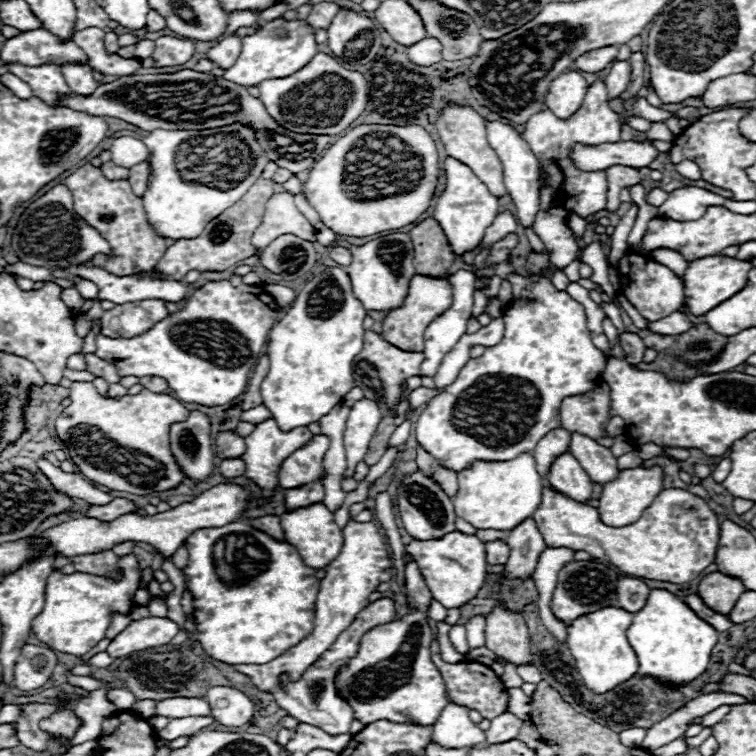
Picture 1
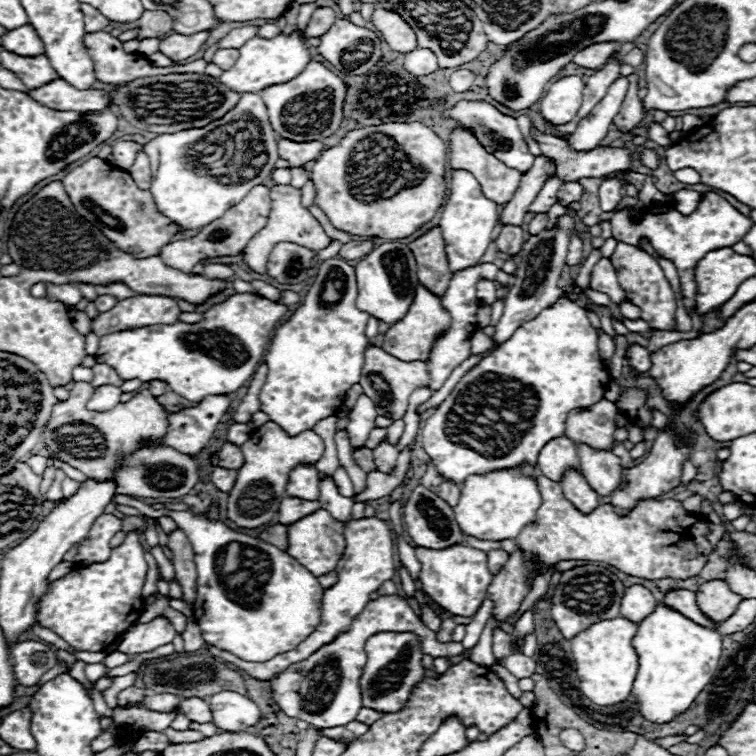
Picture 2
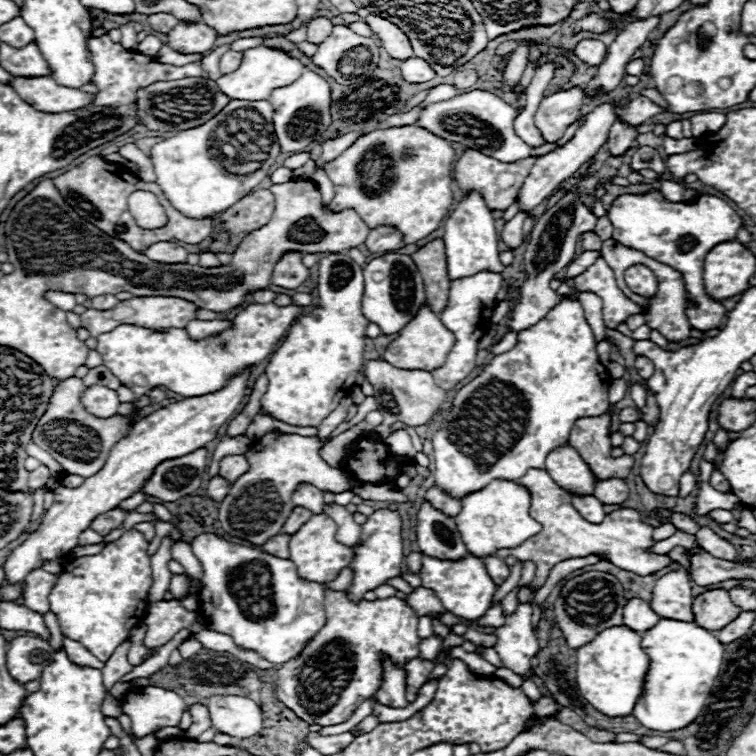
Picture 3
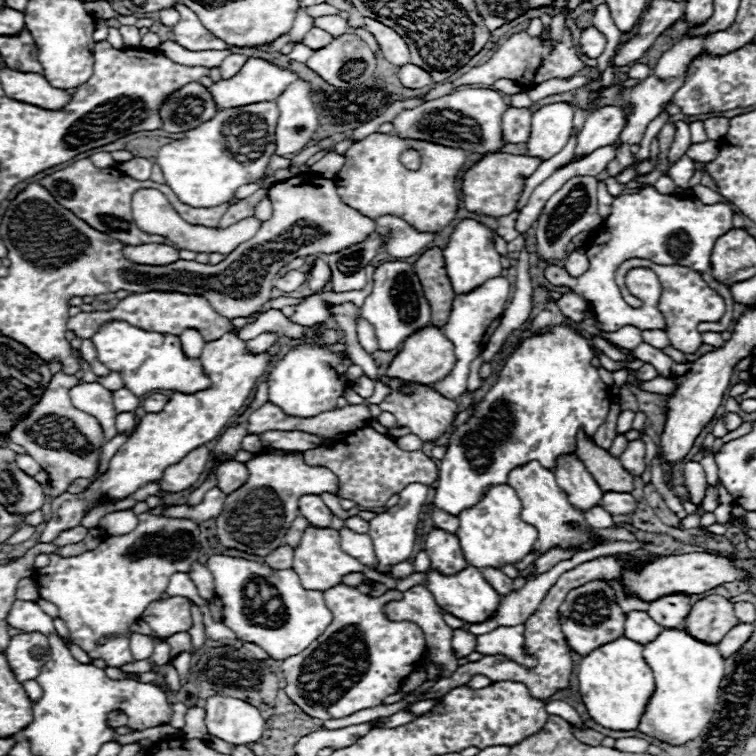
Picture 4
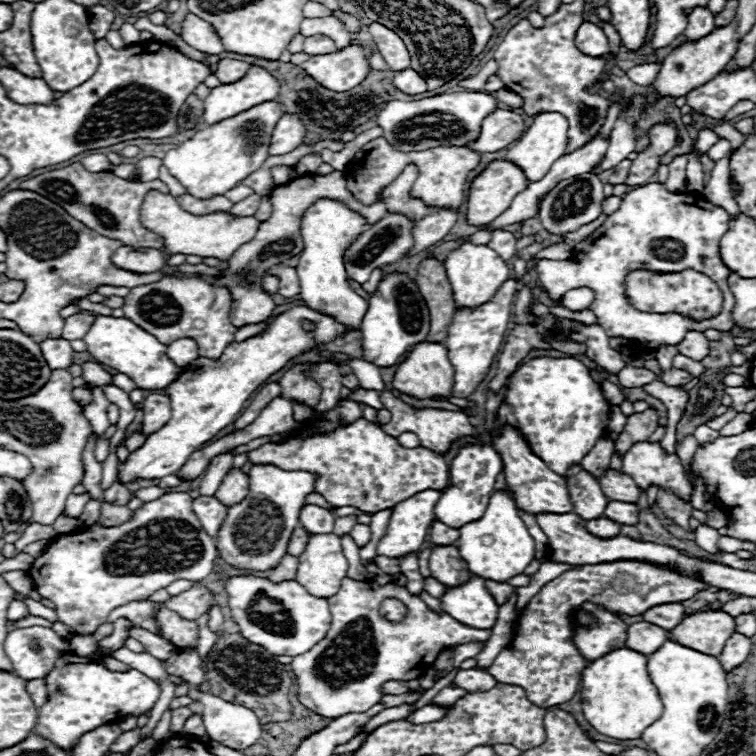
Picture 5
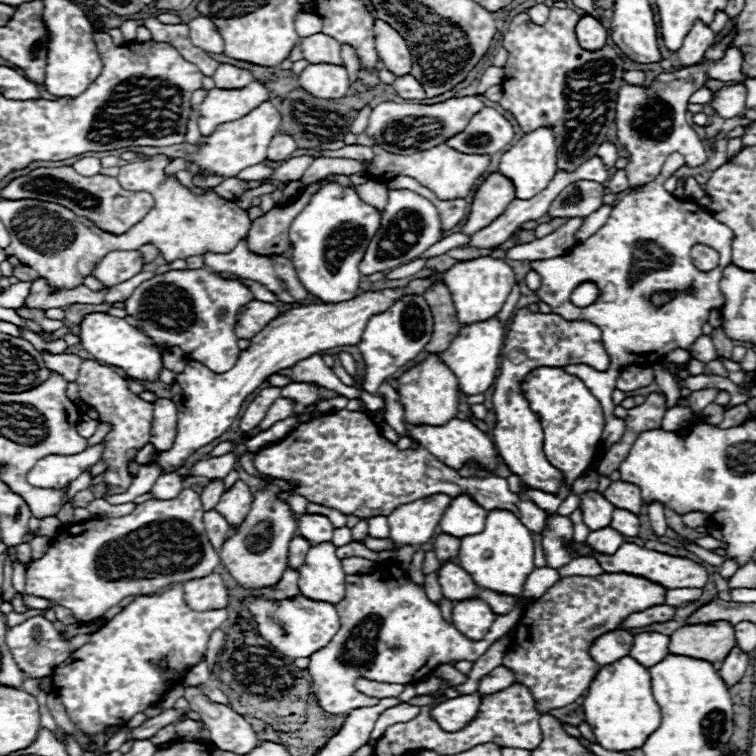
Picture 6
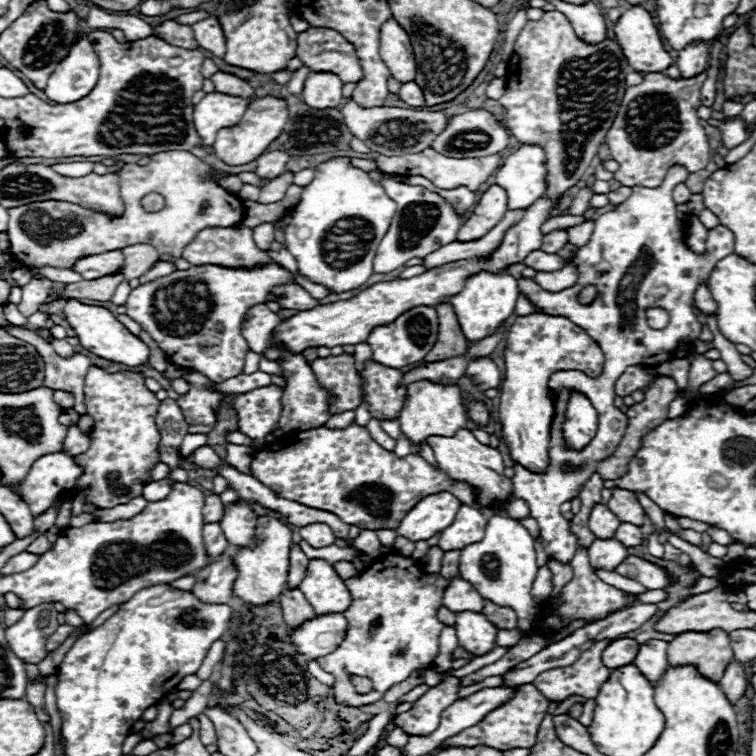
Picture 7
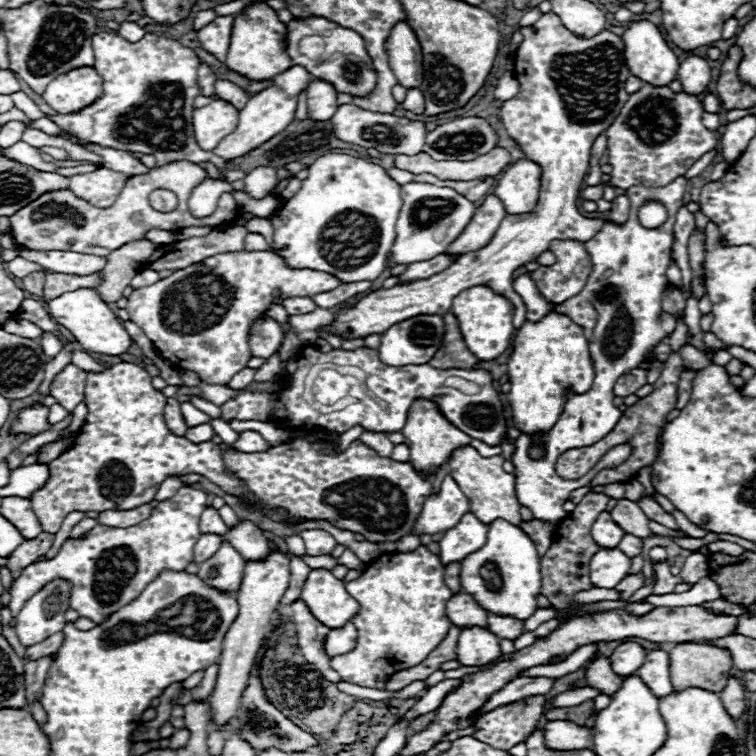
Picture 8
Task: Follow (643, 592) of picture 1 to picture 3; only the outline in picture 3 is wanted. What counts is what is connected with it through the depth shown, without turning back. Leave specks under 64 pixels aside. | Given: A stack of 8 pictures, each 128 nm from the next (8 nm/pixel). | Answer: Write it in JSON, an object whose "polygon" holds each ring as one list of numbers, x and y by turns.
{"polygon":[[630,598,624,604,624,624,628,624,628,628,632,628,636,632,646,632,658,620,660,620,660,616,650,608,650,602,646,602,642,598]]}

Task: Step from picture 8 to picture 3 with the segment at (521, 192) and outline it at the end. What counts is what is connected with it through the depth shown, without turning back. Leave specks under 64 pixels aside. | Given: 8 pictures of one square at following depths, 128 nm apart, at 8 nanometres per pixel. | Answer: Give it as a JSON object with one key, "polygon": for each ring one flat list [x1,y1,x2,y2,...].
{"polygon":[[572,86,568,90,560,90,542,98,536,110,536,128,540,130,546,142,558,142,566,128,580,120,580,110,584,104,584,90,580,86]]}

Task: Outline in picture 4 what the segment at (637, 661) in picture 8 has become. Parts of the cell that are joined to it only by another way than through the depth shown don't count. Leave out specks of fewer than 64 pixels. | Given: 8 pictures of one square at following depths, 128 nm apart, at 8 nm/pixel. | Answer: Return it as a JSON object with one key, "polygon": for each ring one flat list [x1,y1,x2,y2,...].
{"polygon":[[590,580,580,588,574,588,568,592,564,604,560,606,560,626,566,636,568,646,578,652,580,656,586,656,600,644,606,644,610,640,616,640,624,634,624,620,626,614,616,602,616,592,608,582]]}

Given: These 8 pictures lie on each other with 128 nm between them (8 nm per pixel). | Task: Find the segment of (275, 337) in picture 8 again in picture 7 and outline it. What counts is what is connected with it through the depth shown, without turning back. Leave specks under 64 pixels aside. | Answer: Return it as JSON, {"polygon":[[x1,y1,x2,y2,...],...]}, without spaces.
{"polygon":[[256,304,256,308,250,308,242,324,242,336,246,338,250,350,262,354,270,346,270,334,280,322,282,318,268,310,266,304]]}

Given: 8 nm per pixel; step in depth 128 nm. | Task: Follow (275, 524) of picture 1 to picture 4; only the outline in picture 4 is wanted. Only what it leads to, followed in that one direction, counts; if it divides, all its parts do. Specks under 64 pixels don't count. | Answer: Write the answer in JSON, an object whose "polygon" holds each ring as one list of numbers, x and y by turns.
{"polygon":[[284,544,284,546,276,548,276,552,270,552,264,558,264,562,270,568,292,568,292,554,294,554,294,550,288,544]]}

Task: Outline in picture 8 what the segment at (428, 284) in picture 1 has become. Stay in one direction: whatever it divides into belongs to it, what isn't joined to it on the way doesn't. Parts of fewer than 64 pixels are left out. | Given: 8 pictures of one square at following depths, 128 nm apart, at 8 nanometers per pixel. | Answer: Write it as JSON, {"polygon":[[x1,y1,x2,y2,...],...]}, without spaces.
{"polygon":[[418,398,412,402,412,408,408,410,408,424,404,424,402,434,406,438,406,446,410,448,410,462,416,464,416,468,424,474,434,474,434,470,448,460,452,450,456,450,458,446,466,446,472,440,464,432,460,432,446,416,442,416,438,404,426,398]]}

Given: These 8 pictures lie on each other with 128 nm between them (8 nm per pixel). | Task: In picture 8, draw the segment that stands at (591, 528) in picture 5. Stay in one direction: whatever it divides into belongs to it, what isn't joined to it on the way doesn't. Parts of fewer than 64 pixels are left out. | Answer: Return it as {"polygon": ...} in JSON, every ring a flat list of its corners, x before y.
{"polygon":[[600,548,592,556,590,580,596,588,616,588,616,584,630,572,630,558,618,548]]}

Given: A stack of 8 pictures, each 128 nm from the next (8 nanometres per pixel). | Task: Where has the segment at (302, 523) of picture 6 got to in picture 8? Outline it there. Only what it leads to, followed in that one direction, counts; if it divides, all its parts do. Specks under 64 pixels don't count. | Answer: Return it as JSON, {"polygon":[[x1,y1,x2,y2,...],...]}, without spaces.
{"polygon":[[302,530,298,532,304,538,306,544,306,554,308,556,324,556,324,554,332,554,332,550,336,548,336,540,332,534,328,534,326,530]]}

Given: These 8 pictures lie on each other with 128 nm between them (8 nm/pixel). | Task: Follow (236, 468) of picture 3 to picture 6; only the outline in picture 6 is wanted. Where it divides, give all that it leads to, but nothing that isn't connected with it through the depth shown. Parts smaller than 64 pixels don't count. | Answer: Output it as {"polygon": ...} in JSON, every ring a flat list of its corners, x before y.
{"polygon":[[236,480,230,490,224,492,216,510,226,516,230,526,238,526,252,506,252,492,244,480]]}

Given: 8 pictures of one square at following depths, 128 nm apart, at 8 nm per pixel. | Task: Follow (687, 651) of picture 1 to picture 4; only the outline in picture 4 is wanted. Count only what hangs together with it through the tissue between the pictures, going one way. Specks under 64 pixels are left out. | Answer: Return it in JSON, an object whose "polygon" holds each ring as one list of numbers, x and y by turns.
{"polygon":[[664,628,664,632,660,632,660,636,656,636,656,640,652,644,644,646,644,658,654,672,656,692,652,694,652,700,648,700,648,708,646,708,644,716,640,718,638,730,648,736,660,738,668,744,684,744,688,740,694,740,696,736,700,736,706,730,706,724,712,718,712,716,708,716,708,712,714,710,712,706,714,706,714,700,716,700,716,694,720,688,720,680,724,676,724,658,718,652,718,646,696,640,684,628]]}

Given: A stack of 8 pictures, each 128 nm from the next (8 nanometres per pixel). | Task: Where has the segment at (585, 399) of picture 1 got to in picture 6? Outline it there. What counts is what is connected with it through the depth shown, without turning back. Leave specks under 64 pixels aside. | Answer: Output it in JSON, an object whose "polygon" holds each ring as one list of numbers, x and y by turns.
{"polygon":[[616,480,612,482,606,490,604,496,608,502,612,502,616,508,626,508,630,512,640,514,642,508,642,496,640,496,640,488,636,484,624,482,624,480]]}

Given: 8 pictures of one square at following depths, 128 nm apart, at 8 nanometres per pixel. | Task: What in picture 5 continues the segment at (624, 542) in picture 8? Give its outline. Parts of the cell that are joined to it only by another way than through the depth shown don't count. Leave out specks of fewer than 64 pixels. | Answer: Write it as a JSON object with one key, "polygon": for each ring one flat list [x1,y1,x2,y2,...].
{"polygon":[[608,500,608,506,604,510,604,516,612,518,618,524,638,524,638,506,632,502,620,502,620,500]]}

